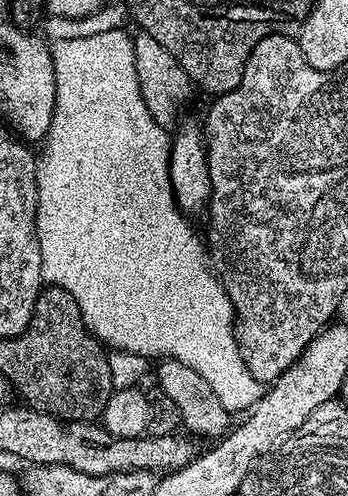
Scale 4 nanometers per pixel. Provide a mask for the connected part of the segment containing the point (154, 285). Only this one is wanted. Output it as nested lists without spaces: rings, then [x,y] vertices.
[[[117,28],[82,36],[80,40],[55,39],[51,43],[52,63],[56,73],[56,107],[48,134],[42,140],[36,159],[36,239],[42,252],[42,278],[47,285],[62,288],[70,292],[74,300],[78,300],[84,325],[105,347],[113,351],[137,353],[138,356],[151,360],[173,358],[176,362],[186,364],[186,368],[194,368],[194,372],[198,372],[198,376],[202,376],[202,380],[206,380],[206,384],[214,388],[214,396],[222,400],[222,406],[229,412],[248,412],[261,396],[262,383],[250,373],[243,356],[240,355],[232,305],[210,265],[201,235],[199,238],[192,231],[191,224],[184,219],[187,218],[185,211],[176,205],[176,193],[172,190],[172,177],[168,167],[172,159],[172,138],[164,131],[163,124],[152,115],[146,100],[148,98],[140,90],[140,77],[134,56],[136,43],[131,37],[127,38],[124,32],[123,29]]]

